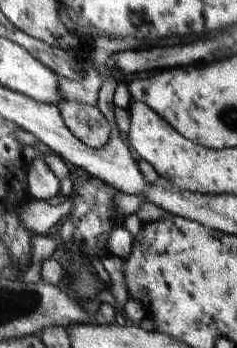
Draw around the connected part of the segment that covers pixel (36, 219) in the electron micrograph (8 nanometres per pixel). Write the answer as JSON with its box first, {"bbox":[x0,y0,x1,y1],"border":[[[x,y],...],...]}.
{"bbox":[20,197,72,235],"border":[[[69,197],[63,204],[57,206],[32,198],[22,206],[20,220],[22,226],[26,226],[26,230],[34,232],[35,235],[44,235],[47,228],[54,226],[64,216],[70,216],[70,210],[72,210],[72,200]]]}

